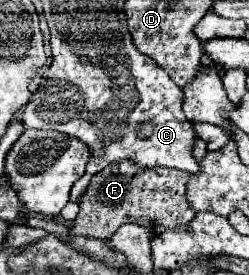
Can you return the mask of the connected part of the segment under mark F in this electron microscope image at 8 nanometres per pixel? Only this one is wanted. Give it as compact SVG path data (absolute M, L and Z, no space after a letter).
M122 160L112 166L108 164L102 172L92 176L88 190L80 198L80 212L70 228L70 236L90 236L104 240L128 222L150 228L154 236L166 230L186 230L194 218L186 198L188 180L188 172L174 168L138 168L138 164L132 160Z

